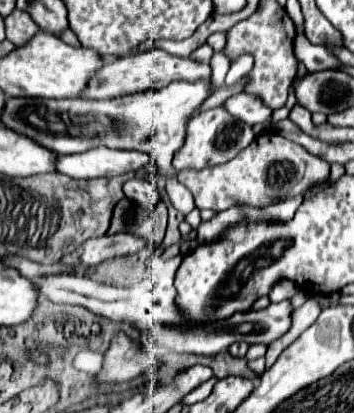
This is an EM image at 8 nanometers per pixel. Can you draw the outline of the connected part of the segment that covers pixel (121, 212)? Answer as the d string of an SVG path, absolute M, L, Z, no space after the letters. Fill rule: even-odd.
M124 197L114 207L108 235L132 231L132 235L144 237L152 245L160 245L166 233L166 219L168 219L168 213L166 213L164 201L160 201L154 211L148 211Z

